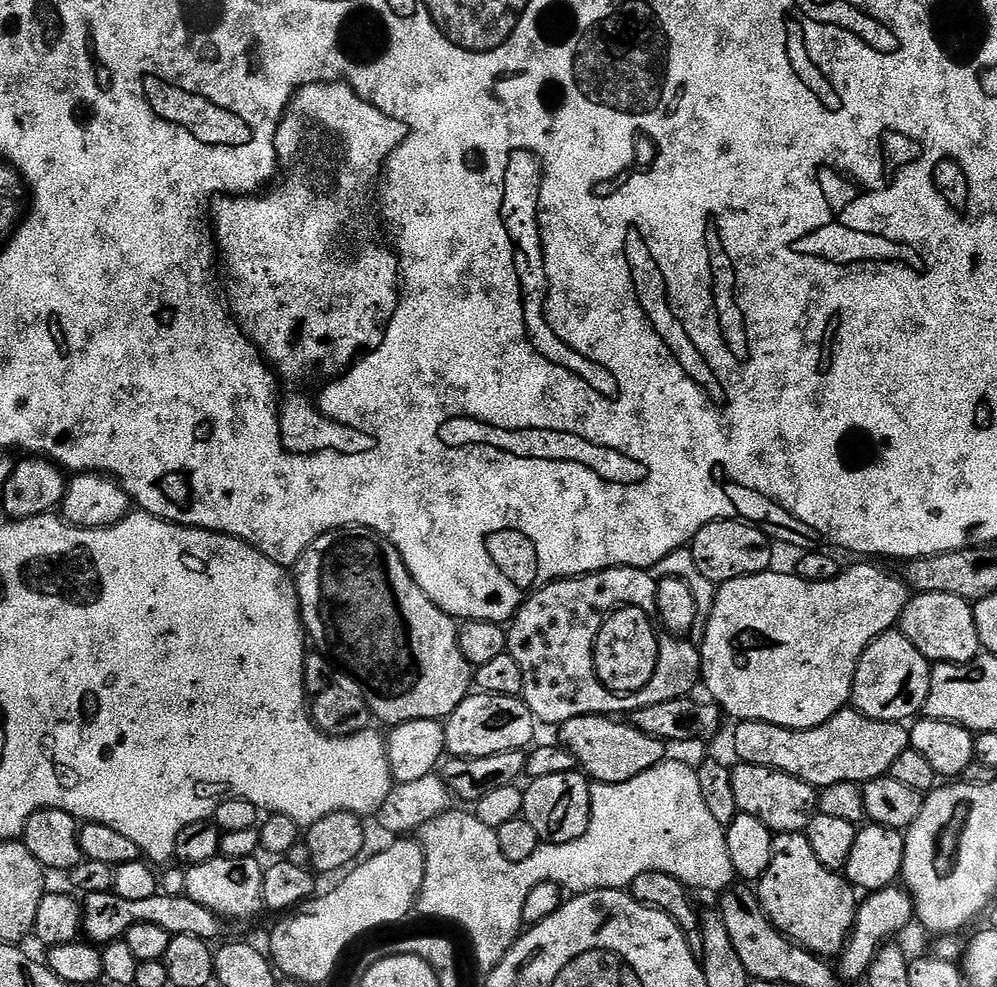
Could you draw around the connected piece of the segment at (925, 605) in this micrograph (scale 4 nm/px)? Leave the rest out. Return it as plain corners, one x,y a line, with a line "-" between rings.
917,592
909,599
908,605
902,610
898,631
919,650
933,665
968,664
981,655
978,626
973,605
962,598
954,598
954,594
926,594

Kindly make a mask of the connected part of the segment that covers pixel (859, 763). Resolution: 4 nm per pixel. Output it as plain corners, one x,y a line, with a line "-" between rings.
852,706
845,707
844,711
834,714
816,728
783,728
761,720
742,720
735,727
732,748
736,751
735,759
739,763
785,772
794,778
805,780
817,790
829,788
838,782
854,782
863,786
874,778
887,776
891,773
898,754
902,754
910,746
910,732
903,723
875,720
869,716
863,716

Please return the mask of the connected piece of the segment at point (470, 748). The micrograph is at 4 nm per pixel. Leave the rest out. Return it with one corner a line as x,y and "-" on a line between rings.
469,694
443,721
444,747
449,757
486,758
506,750
527,749
536,736
538,721
523,699
515,696

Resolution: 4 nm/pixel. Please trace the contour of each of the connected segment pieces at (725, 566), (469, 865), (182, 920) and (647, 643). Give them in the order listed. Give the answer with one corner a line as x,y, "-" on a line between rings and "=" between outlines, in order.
715,520
693,538
690,551
698,571
714,585
725,584
734,578
753,576
759,572
767,572
772,564
773,541
765,529
748,523
746,520
=
666,758
658,766
646,770
646,774
630,778
630,782
593,783
591,790
592,813
586,834
565,844
541,842
538,850
534,850
526,862
510,862
510,858
506,858
498,846
496,829
478,822
471,811
445,812
452,803
452,795
443,779
436,774
413,782
395,783
376,813
376,819
384,831
392,832
394,836
410,834
410,831
429,822
418,835
418,843
424,848
426,858
426,878
422,882
418,912
424,916
449,920
452,924
461,924
468,931
472,948
476,951
476,960
484,970
497,968
516,943
525,927
522,910
526,906
526,897
530,895
530,890
534,890
534,886
542,882
568,880
569,893
572,894
597,892
603,888
624,890
632,885
638,874
646,874
646,870
658,870
658,874
670,874
670,878
678,878
689,890
701,888
704,892
723,894
733,887
737,875
730,860
730,851
727,850
726,828
710,815
702,798
702,789
698,787
698,774
693,765
=
103,892
102,894
90,894
82,900
82,932
91,943
97,946
112,944
121,939
130,930
130,926
138,926
142,922
150,922
154,926
162,926
173,936
193,936
209,942
221,939
226,928
225,921
218,914
206,910
206,906
198,906
186,894
180,896
163,896
157,894
150,898
142,898
142,902
130,902
126,898
117,896
115,892
=
625,605
609,613
600,627
595,642
595,672
609,692
620,695
637,692
654,676
660,660
660,644
658,632
648,616
643,608

